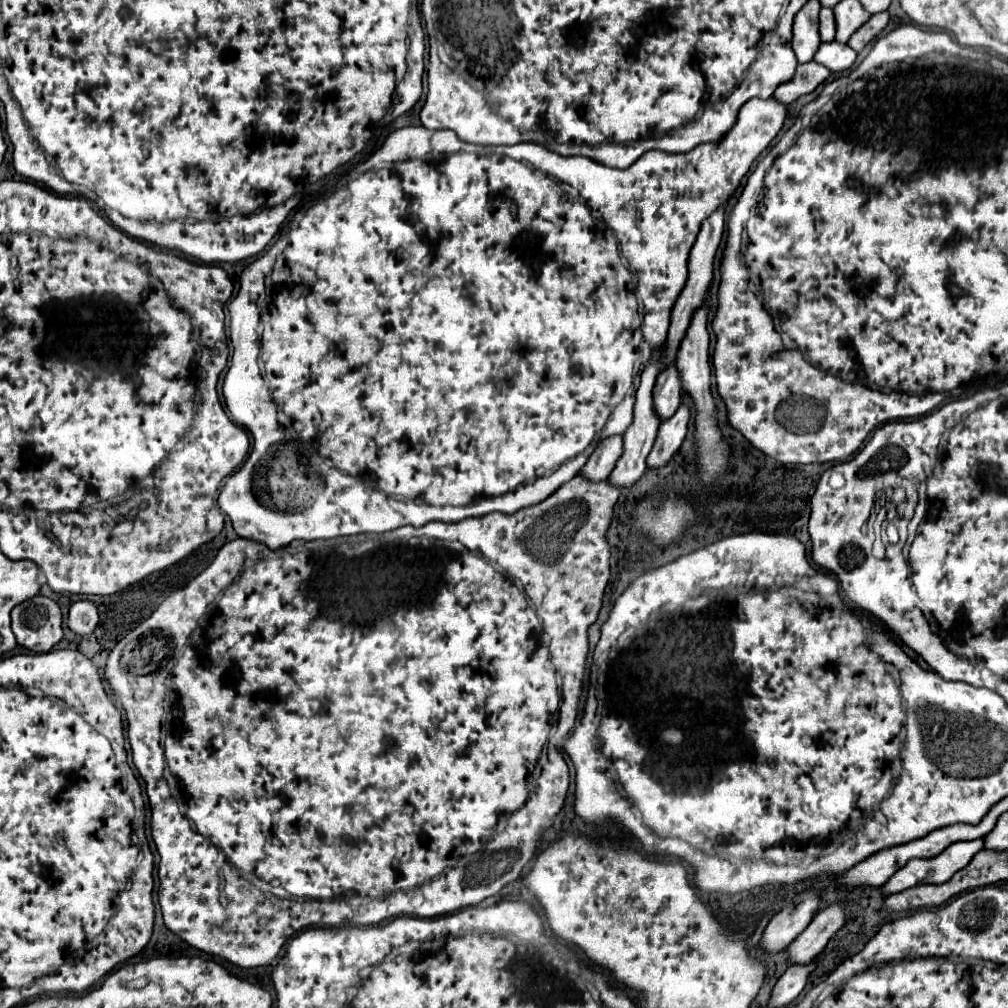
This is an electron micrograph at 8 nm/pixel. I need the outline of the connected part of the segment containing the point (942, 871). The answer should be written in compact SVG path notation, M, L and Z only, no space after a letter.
M982 839L962 841L962 843L950 845L938 857L912 859L912 861L908 861L908 865L904 865L900 871L896 871L892 875L892 879L880 887L880 891L882 891L882 895L894 895L904 889L916 887L920 883L932 883L932 885L946 883L956 871L964 869L982 847L984 847Z

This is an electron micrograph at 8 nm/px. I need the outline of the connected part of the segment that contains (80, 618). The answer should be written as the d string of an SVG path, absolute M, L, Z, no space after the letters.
M76 601L68 611L68 627L78 635L88 635L98 625L98 609L92 601Z

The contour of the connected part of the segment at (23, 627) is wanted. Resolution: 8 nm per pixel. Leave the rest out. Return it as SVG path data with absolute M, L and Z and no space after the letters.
M36 595L12 609L12 631L18 645L46 653L64 637L62 611L56 601Z

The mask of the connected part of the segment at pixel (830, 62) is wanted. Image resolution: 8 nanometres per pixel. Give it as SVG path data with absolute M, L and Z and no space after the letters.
M838 41L822 43L820 49L814 55L814 61L824 65L826 69L838 73L838 71L846 71L846 69L850 69L854 65L856 51L852 51L848 45L842 45Z

